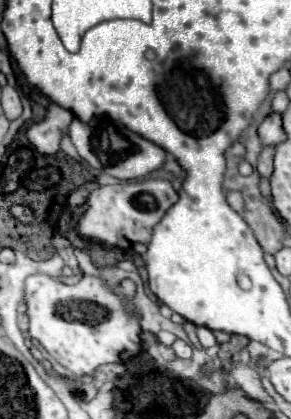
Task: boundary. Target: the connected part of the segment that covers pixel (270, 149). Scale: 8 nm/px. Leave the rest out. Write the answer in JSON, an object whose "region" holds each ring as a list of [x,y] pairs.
{"region":[[[264,146],[262,154],[258,158],[258,172],[260,172],[260,176],[264,176],[264,178],[272,176],[272,170],[274,170],[272,160],[274,160],[274,146]]]}

